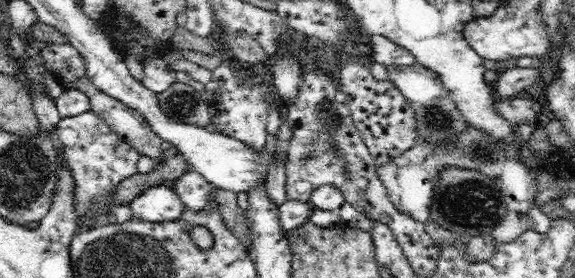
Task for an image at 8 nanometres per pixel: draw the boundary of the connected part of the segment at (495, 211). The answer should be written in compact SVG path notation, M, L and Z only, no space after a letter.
M450 167L439 176L439 184L436 185L430 204L430 219L468 242L473 236L493 233L505 218L507 209L508 204L497 181L477 170Z

